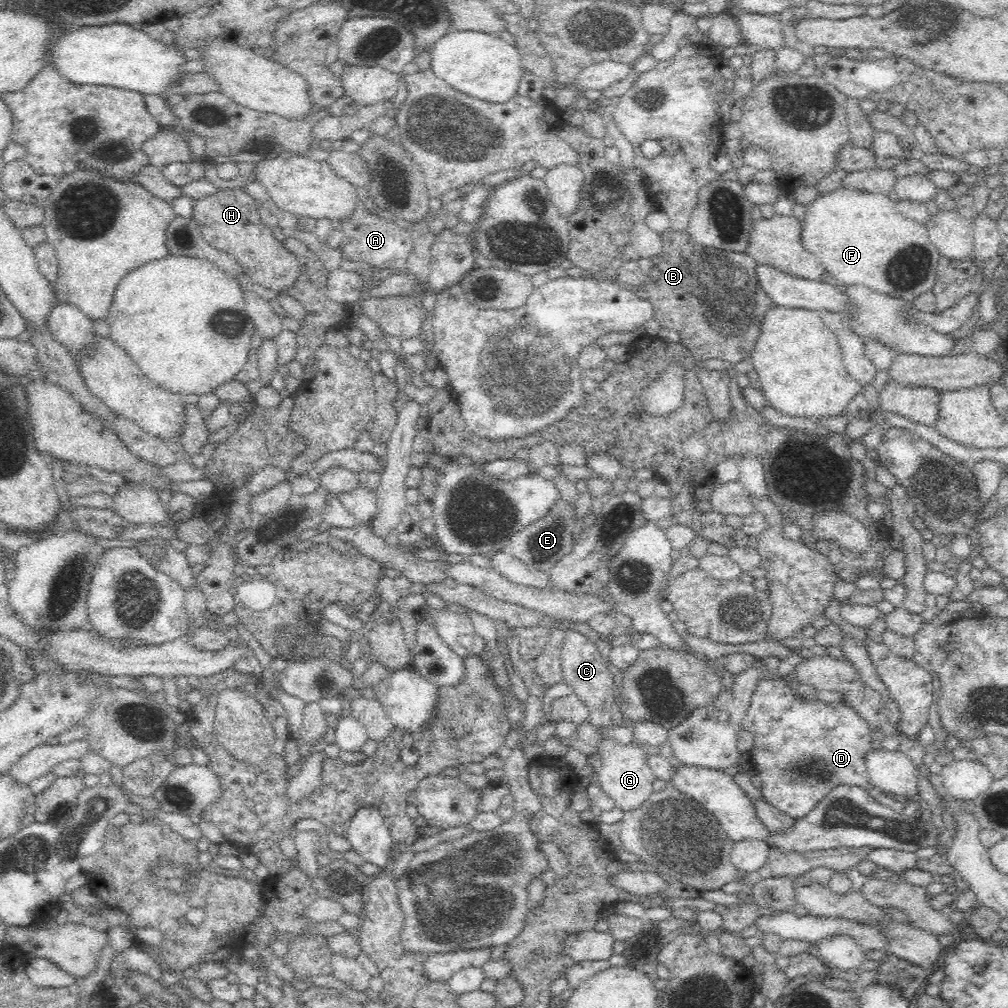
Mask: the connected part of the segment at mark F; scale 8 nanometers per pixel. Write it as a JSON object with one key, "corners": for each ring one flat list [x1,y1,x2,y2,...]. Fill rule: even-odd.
{"corners":[[839,186,836,190,825,194,824,196,817,196,813,202,806,208,806,217,804,218,802,237,804,237,804,247,808,252,812,253,818,263,828,271,835,280,842,282,846,286,866,286,878,293,889,294,890,297,901,298,902,301,913,302,919,294,928,293,934,288,934,282,937,281,937,266,939,262,938,250,930,241,928,230,925,222,917,221,907,218,899,209,899,203,889,199,888,196,882,194,869,194,860,190,847,190,846,187]]}

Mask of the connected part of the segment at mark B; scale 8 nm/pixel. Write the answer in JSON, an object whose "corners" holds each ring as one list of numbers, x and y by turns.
{"corners":[[669,229,668,231,660,234,661,242,663,245,662,252,658,256,651,258,652,266,647,277,647,282,644,285,644,291,648,296,652,308,652,317,658,321,660,328,667,328,668,330,674,330,680,335,681,345,690,350,693,358,697,364,703,363,710,359,719,359,726,363,736,364,742,362,744,359,750,359,752,350,755,348,756,342,760,337,761,326,764,320,764,316,770,308,774,305,771,298,757,286,756,266,757,263,746,253,728,253,725,251,716,250,710,247,700,247,692,244,687,232,679,232]]}

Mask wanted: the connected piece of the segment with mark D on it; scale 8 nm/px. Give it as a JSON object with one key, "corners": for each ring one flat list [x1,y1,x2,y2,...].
{"corners":[[766,674,752,694,751,704,743,721,743,729,752,734,754,748,748,755,754,760,756,776,760,780,760,792,763,800,775,806,780,812,791,816,792,819,804,818,814,807,836,786,847,784,863,788,880,804,903,814,904,816,920,817,921,806,908,798,895,798,889,793,872,786,866,769,866,754,872,749,872,731,866,721,844,703,828,705,822,699,804,702,789,679,780,679]]}

